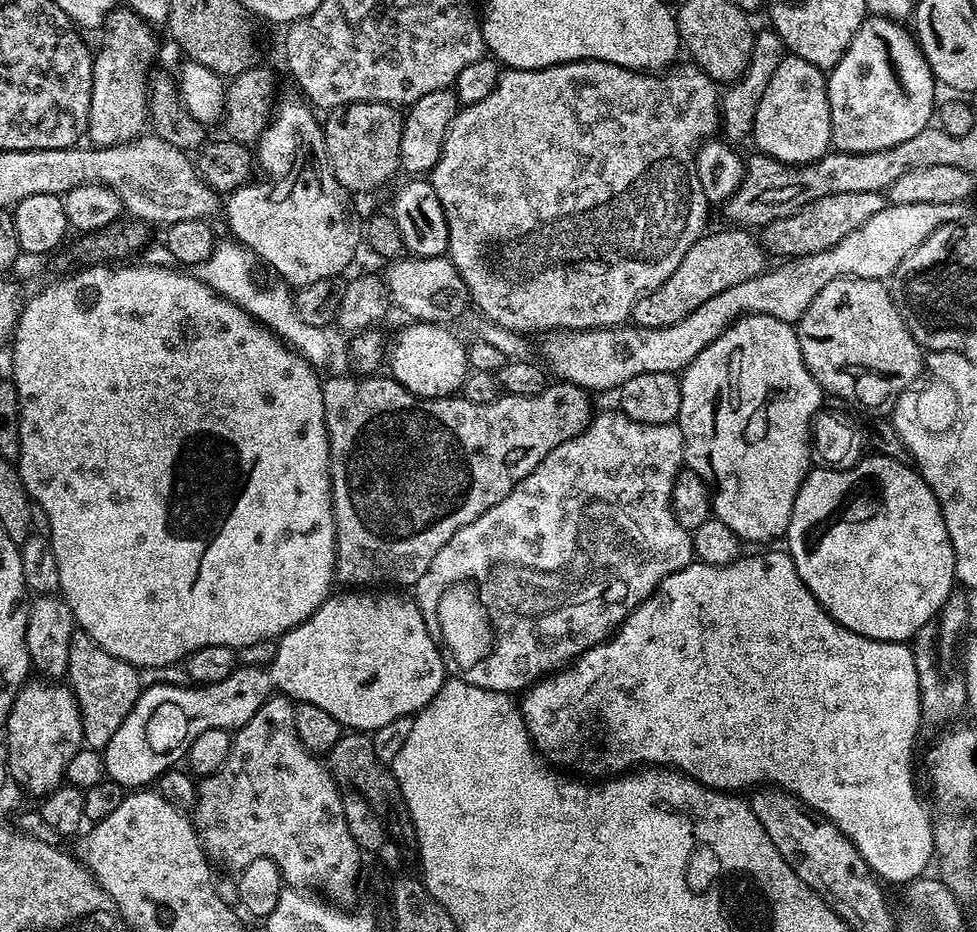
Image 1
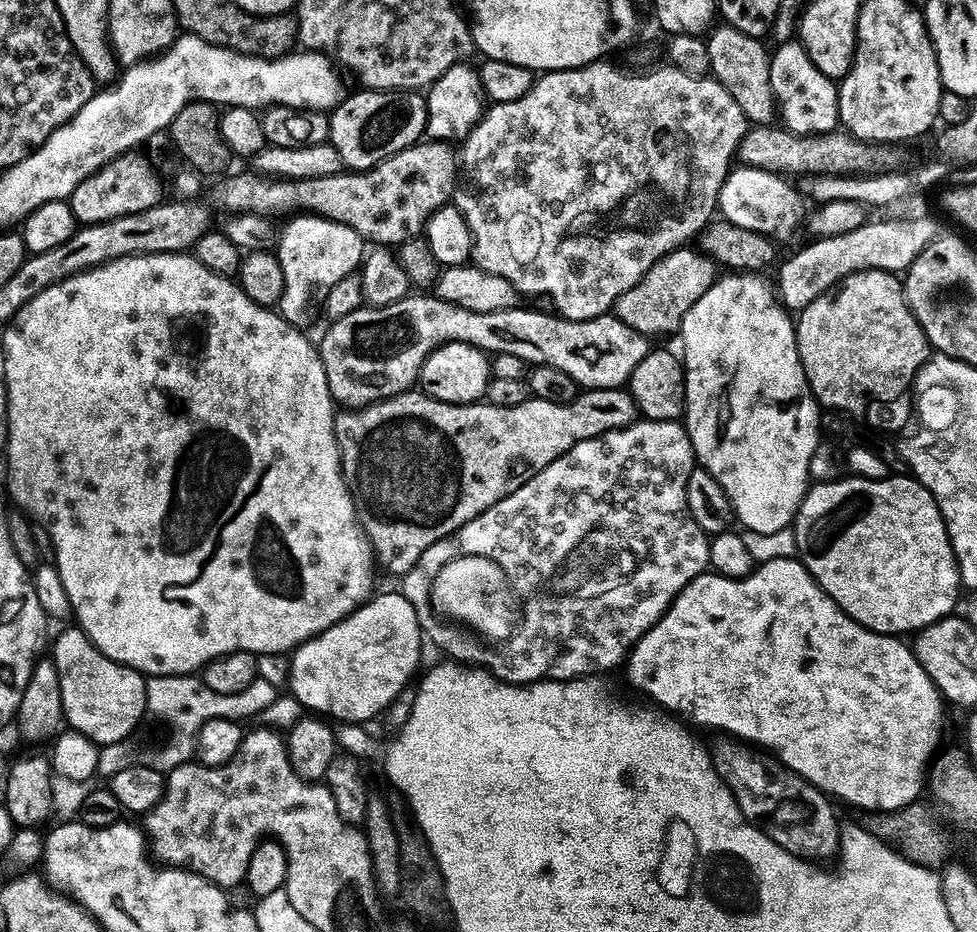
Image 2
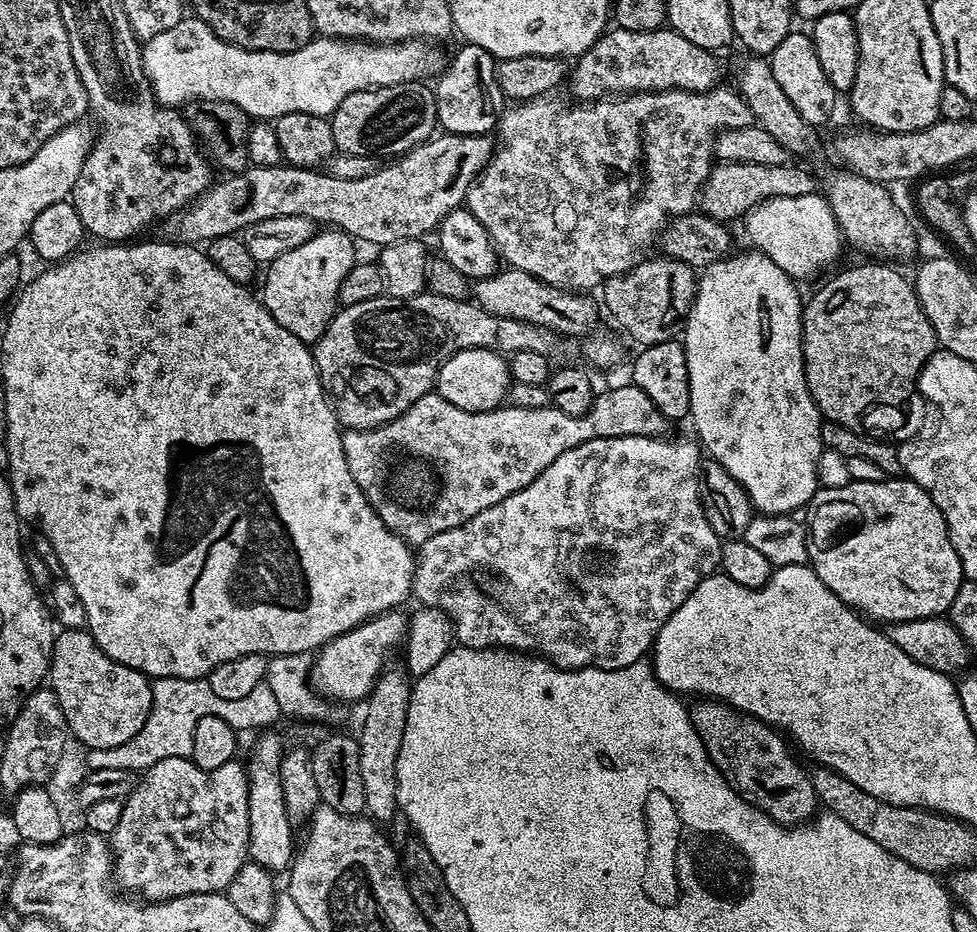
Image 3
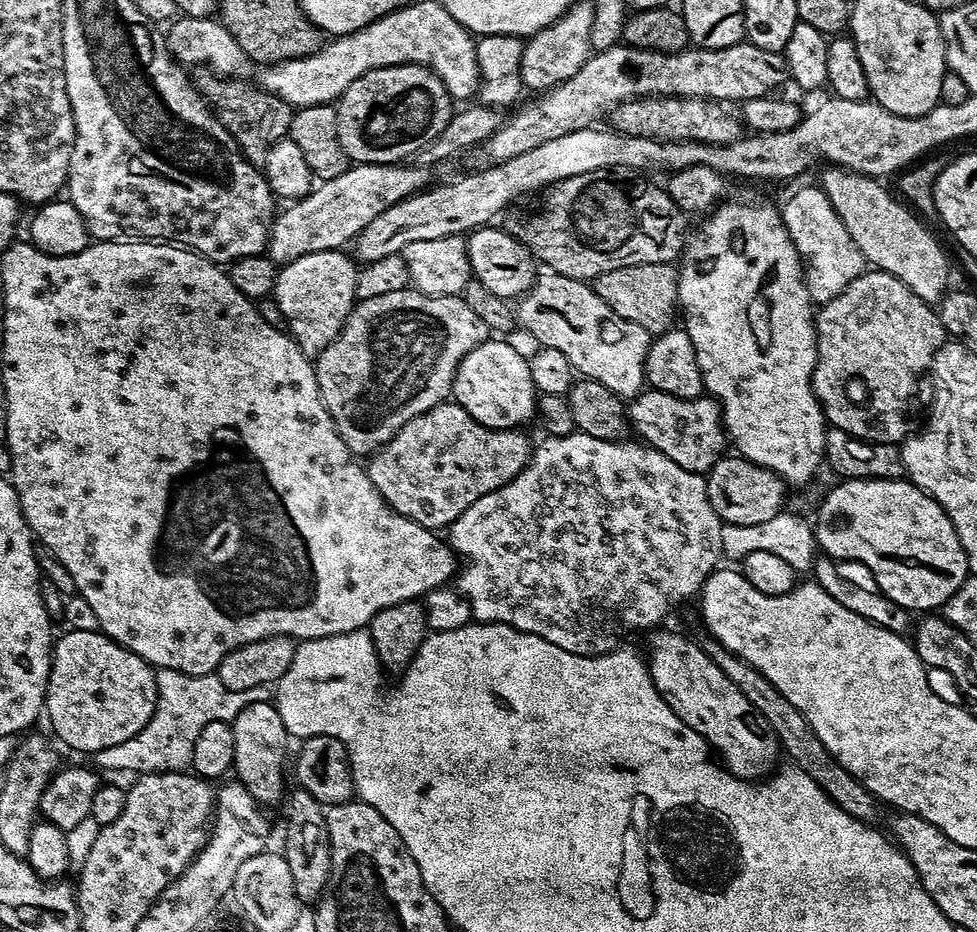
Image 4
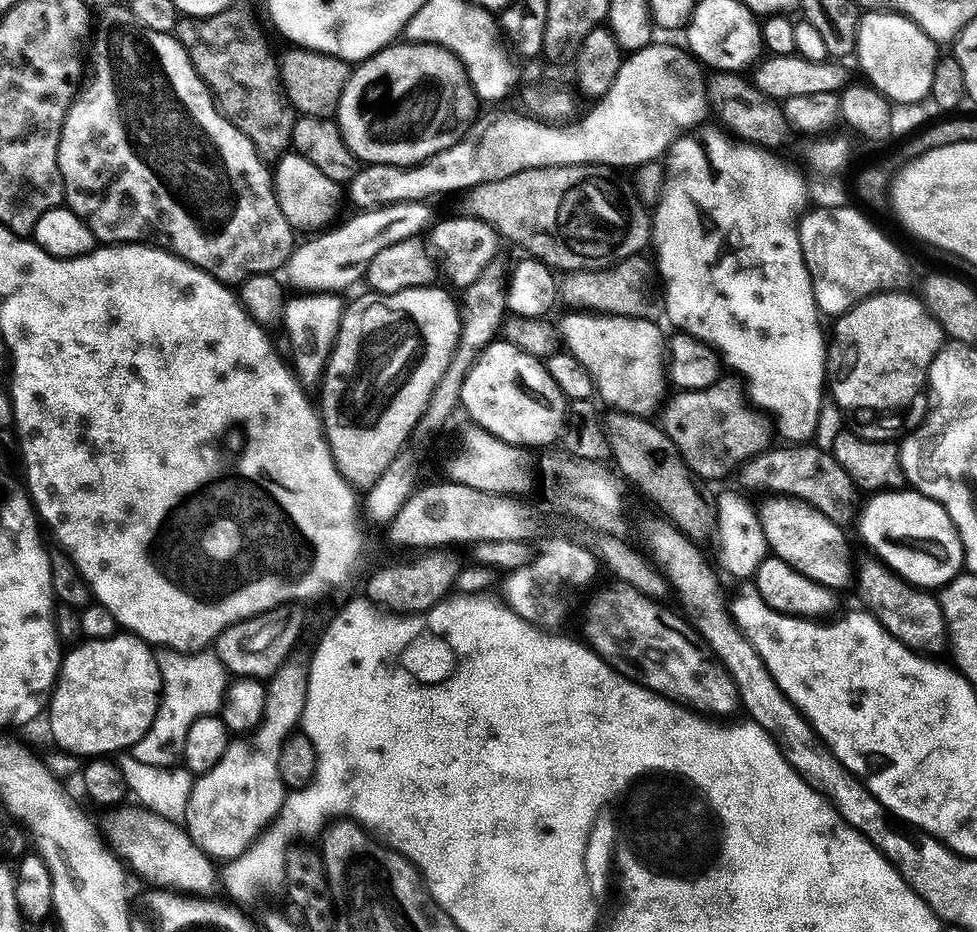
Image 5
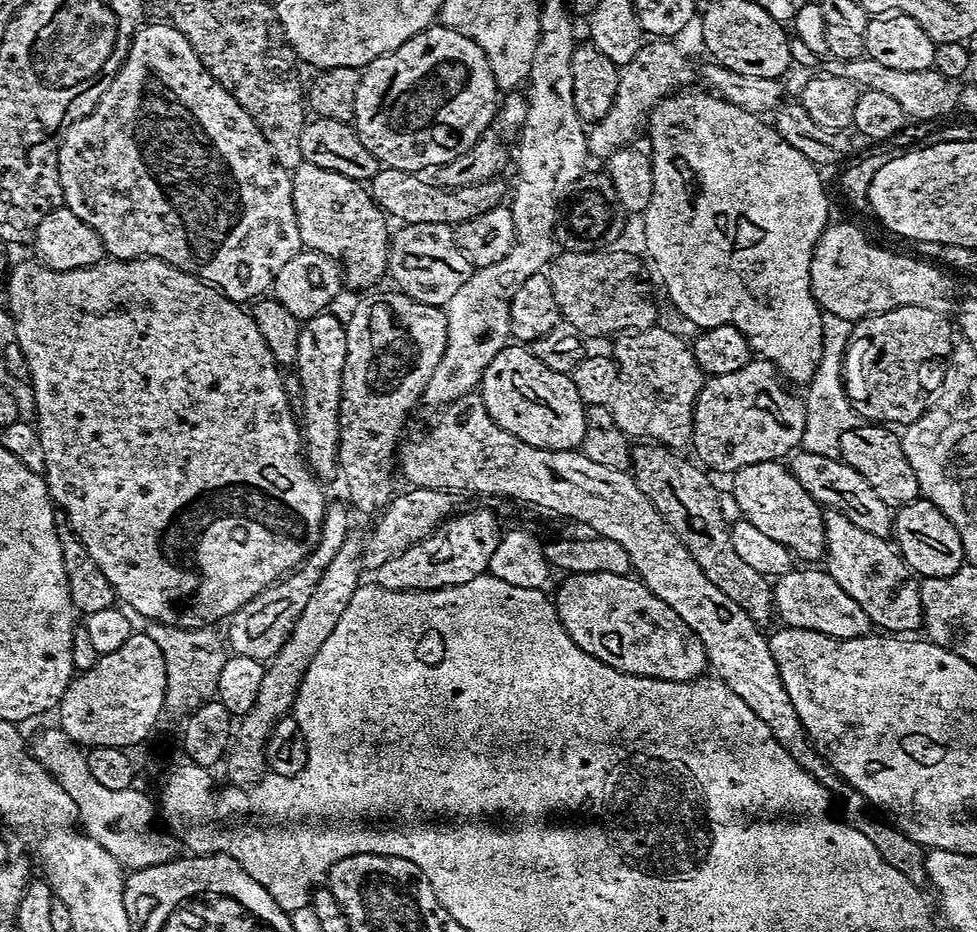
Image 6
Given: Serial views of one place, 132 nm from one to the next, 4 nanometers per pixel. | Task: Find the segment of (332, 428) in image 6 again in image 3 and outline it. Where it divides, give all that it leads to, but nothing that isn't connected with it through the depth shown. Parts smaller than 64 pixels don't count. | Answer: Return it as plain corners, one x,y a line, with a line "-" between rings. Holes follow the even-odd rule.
320,230
314,238
310,238
310,242
302,242
302,246
294,246
294,250
282,254
267,265
268,277
264,280
262,303
264,309
274,318
274,322
290,330
290,334
294,334
294,338
298,338
304,344
315,345
338,311
338,290
342,286
342,278
346,278
346,274
350,274
352,267
358,263
355,246
357,247
353,237
347,232

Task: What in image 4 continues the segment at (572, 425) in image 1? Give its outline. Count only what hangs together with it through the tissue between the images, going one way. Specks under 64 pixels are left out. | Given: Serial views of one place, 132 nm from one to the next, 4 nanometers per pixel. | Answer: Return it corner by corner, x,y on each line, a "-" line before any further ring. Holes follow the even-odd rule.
645,390
631,397
626,415
631,431
637,432
641,436
637,437
647,447
666,454
666,458
670,458
670,462
678,462
682,470
706,474
725,455
730,444
724,430
724,415
720,412
720,404
707,394
687,400
674,394
-
445,402
426,410
426,414
418,414
418,418
410,418
410,422
406,422
406,426
402,426
402,430
390,438
390,442
367,457
366,471
384,503
395,512
424,528
444,530
466,509
474,506
482,494
490,494
513,480
528,465
533,447
533,441
528,441
524,430
487,428
470,418
461,404

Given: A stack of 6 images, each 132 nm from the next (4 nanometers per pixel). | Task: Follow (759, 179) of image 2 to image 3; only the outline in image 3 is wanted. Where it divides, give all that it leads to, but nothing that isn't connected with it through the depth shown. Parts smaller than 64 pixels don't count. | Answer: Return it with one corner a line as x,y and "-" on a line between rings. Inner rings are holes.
820,194
803,196
802,198
767,200
750,209
742,218
743,224
745,234
752,239
751,247
755,251
766,254
766,258
770,258
770,262
774,262
787,276
792,277
797,282
803,282
803,280
810,279
811,276
818,275
823,268
830,267
840,256
840,244
842,245
840,227
830,210
827,199

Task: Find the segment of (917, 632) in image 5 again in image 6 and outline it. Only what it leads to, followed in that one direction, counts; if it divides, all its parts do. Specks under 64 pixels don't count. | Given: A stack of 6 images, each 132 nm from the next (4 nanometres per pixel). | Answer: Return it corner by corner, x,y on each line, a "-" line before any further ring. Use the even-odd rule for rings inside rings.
824,512
824,554
826,570
866,610
870,622
888,634
912,634
922,624
920,580
909,568
891,539
874,538
859,526
854,526
846,514

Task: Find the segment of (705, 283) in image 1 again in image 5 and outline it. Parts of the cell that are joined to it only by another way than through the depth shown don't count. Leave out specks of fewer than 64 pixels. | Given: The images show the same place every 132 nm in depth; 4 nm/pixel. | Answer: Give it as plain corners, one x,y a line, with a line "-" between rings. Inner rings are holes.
643,255
631,256
609,268
588,270
586,272
569,272
559,281
558,296
561,301
568,303
572,310
587,310
593,314
606,316
629,316
643,320
656,320
661,315
664,306
664,293
658,269
651,259
644,260

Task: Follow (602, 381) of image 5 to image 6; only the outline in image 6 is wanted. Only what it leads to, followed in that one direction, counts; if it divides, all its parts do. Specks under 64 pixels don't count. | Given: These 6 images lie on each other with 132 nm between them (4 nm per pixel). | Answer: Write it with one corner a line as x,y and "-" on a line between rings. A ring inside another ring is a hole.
657,326
641,328
631,334
620,334
615,337
616,345
610,349
616,362
618,379
616,390
610,401
614,422
630,438
647,438
657,444
664,444
673,450
684,450
692,442
692,411
705,382
704,371
694,358
689,341
675,336
668,328

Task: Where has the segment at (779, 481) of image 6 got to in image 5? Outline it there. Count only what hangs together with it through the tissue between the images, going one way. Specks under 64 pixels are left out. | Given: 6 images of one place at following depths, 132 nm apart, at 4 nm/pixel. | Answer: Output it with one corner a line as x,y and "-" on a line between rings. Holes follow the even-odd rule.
787,497
767,500
766,504
759,505
758,513
771,555
782,558
782,562
794,566
798,574
827,588
841,590
851,580
853,583
852,548
848,545
848,536
841,525
800,500

